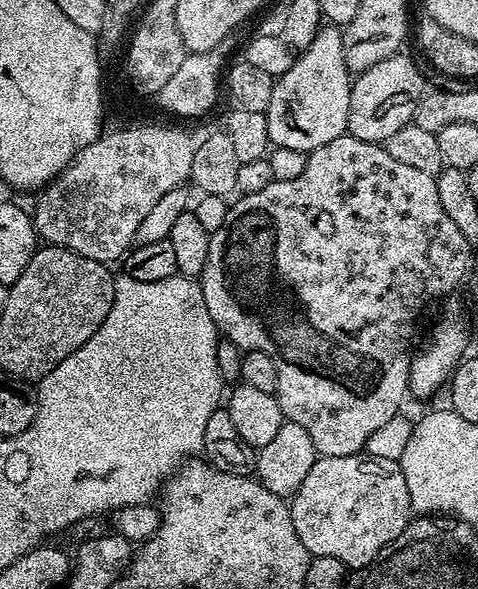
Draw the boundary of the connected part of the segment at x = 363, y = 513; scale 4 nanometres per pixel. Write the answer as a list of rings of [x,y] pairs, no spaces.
[[[360,453],[349,457],[325,455],[316,458],[313,469],[309,469],[305,481],[301,481],[301,489],[297,489],[290,500],[293,529],[297,529],[297,537],[301,537],[301,545],[305,545],[308,556],[337,557],[337,561],[349,569],[367,567],[376,562],[386,552],[383,550],[390,548],[410,524],[413,512],[409,485],[405,485],[405,473],[398,458],[366,459],[365,456]]]

